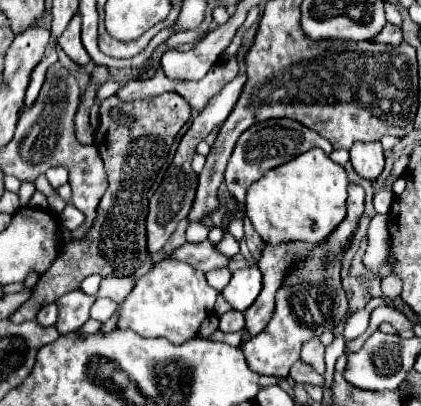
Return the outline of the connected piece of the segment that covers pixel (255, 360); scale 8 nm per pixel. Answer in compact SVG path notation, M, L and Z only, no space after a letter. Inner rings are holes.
M356 183L348 185L348 213L346 219L330 233L328 245L318 247L312 251L312 257L288 275L286 283L278 293L276 311L266 325L266 329L246 343L240 345L248 367L260 375L274 375L274 377L288 377L290 367L300 359L300 347L304 341L312 339L314 335L322 335L324 331L332 331L340 321L348 315L348 299L340 285L340 259L344 255L344 247L352 239L352 233L358 227L358 219L364 211L364 189Z

